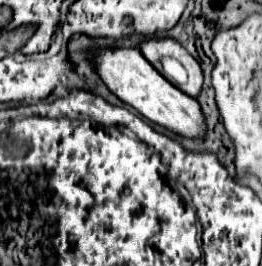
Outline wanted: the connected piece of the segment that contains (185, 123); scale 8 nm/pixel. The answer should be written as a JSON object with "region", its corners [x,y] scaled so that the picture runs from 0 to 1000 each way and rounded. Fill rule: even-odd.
{"region":[[[397,188],[366,211],[366,226],[374,226],[374,278],[405,308],[405,323],[466,383],[519,406],[550,444],[565,444],[573,459],[603,459],[611,474],[702,519],[763,526],[786,511],[794,466],[748,368],[702,353],[664,316],[649,316],[611,271],[595,271],[595,256],[580,256],[580,241],[542,211],[534,188]]]}

